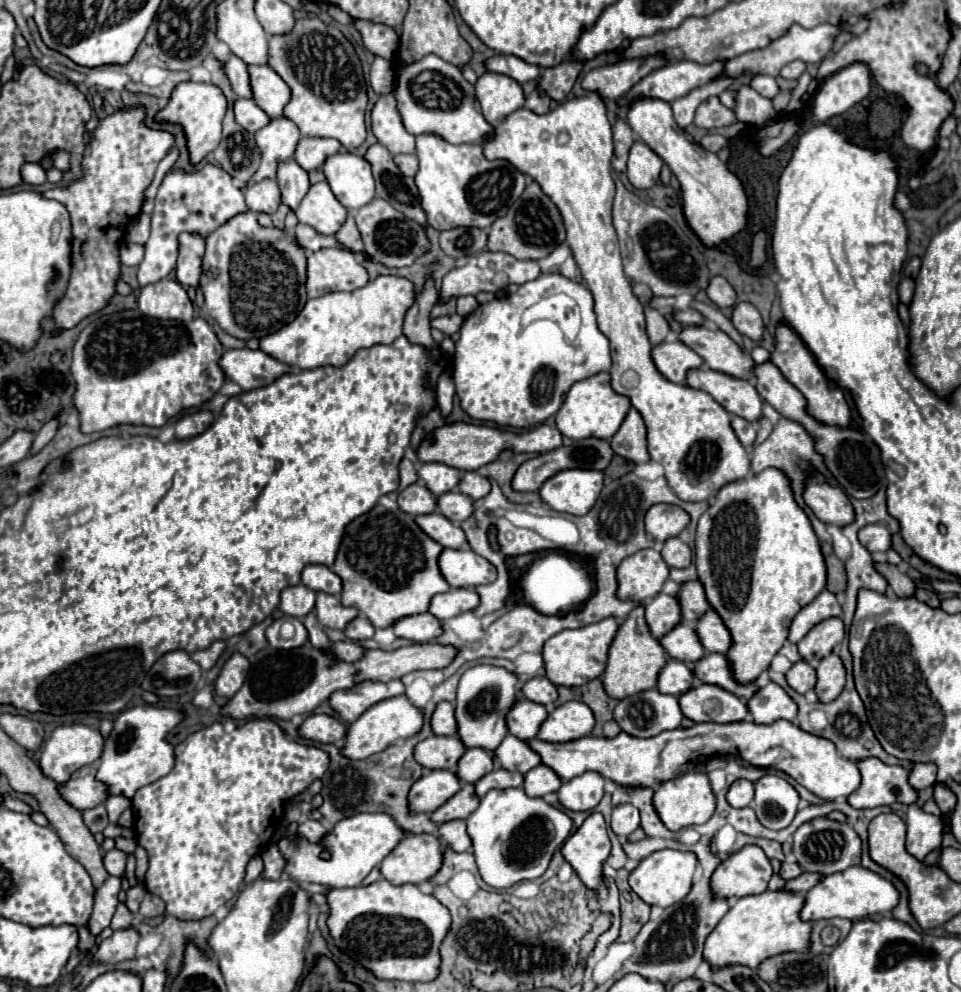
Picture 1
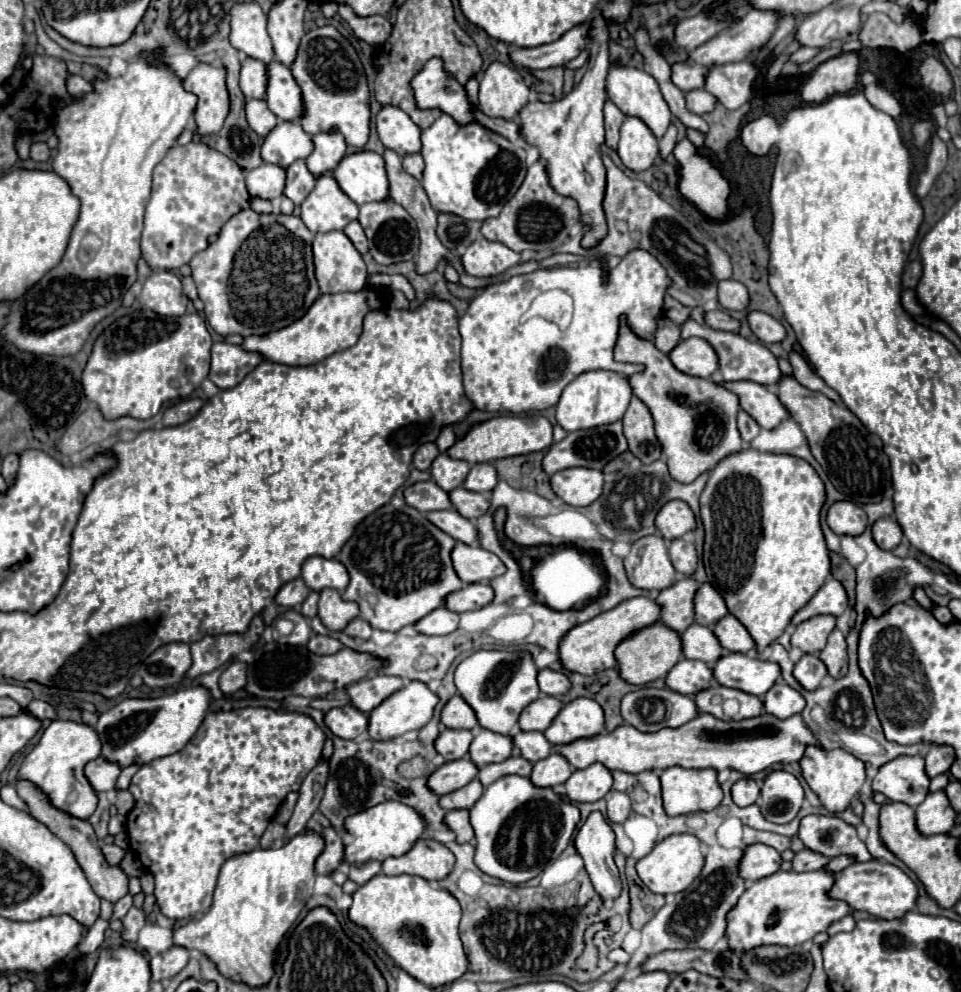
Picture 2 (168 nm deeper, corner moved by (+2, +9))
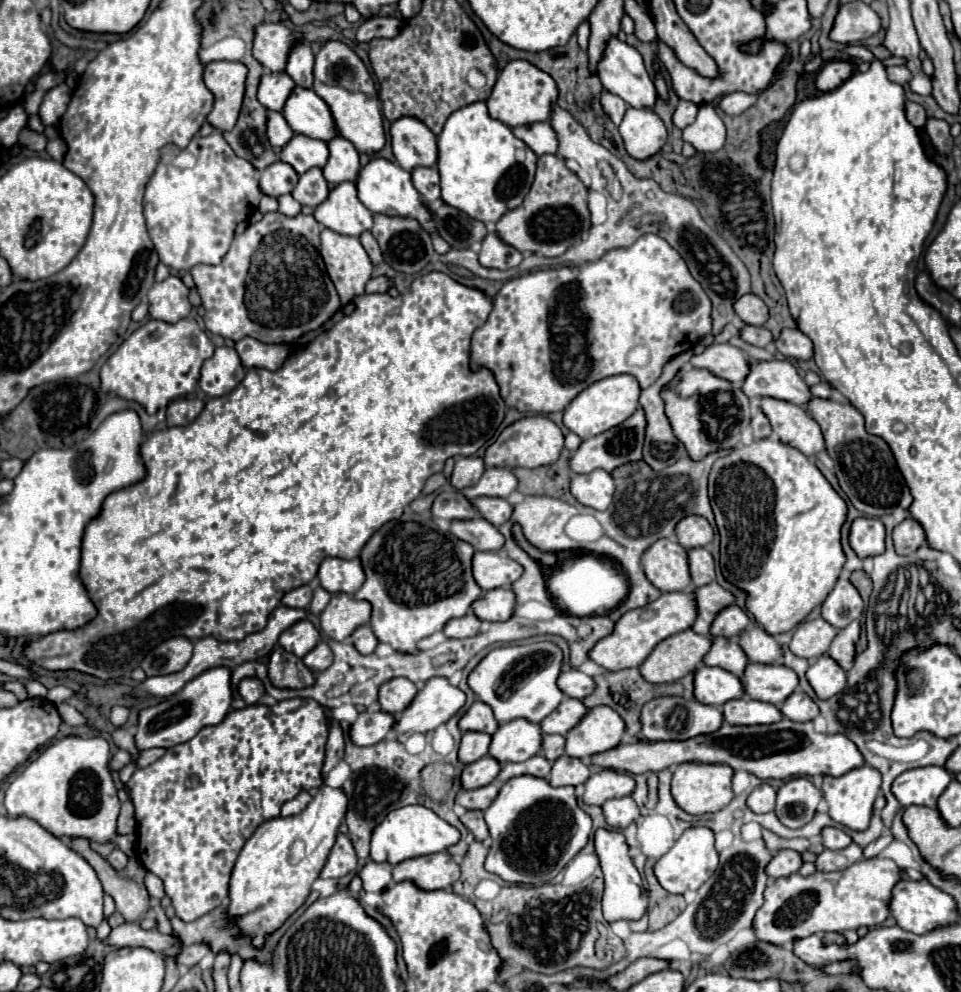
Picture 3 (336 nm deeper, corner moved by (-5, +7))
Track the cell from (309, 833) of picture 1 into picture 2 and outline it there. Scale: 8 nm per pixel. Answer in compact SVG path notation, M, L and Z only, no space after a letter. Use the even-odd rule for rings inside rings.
M323 828L321 836L325 840L323 852L315 860L317 874L331 874L343 862L343 840L335 828Z

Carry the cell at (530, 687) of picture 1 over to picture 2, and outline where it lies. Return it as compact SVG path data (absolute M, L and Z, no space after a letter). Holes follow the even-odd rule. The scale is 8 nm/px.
M547 668L539 670L537 682L539 682L539 690L543 694L549 694L549 696L563 696L571 688L571 682L569 682L567 674L547 670Z

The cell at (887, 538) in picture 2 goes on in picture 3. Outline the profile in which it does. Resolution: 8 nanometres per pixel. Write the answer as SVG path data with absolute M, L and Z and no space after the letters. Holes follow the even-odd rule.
M906 518L902 524L898 524L892 532L894 538L894 546L898 554L914 554L922 544L926 544L926 534L924 528L914 520L914 518Z

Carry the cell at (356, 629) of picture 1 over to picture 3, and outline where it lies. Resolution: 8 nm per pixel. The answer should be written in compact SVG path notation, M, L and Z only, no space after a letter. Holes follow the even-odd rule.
M360 626L354 630L354 634L350 636L350 642L354 644L354 648L360 654L372 654L374 648L378 646L378 640L374 638L374 632L370 630L370 626Z

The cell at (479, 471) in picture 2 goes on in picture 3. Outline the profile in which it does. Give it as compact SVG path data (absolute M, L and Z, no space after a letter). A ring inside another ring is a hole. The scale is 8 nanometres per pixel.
M486 468L480 482L472 488L464 488L462 494L466 498L478 498L478 496L500 496L508 498L518 488L518 478L508 468Z

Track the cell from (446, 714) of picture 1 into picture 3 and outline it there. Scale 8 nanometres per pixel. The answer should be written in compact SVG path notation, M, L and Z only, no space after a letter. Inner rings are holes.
M476 700L468 710L466 714L460 718L460 730L462 732L468 732L468 730L474 730L474 732L486 732L486 734L494 734L494 730L498 730L498 722L490 710L488 704Z

